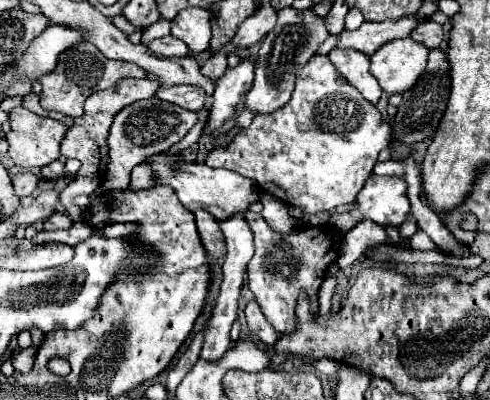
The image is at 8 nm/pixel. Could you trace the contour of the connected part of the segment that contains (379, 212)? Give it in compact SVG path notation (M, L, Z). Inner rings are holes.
M369 175L365 187L357 195L357 205L359 207L355 211L349 211L349 213L343 213L343 215L335 215L331 219L331 223L343 233L353 229L355 223L363 221L363 219L371 219L371 221L375 221L377 225L383 225L383 227L385 225L401 225L407 219L409 211L411 211L411 203L407 199L407 183L399 175L385 175L385 177Z

